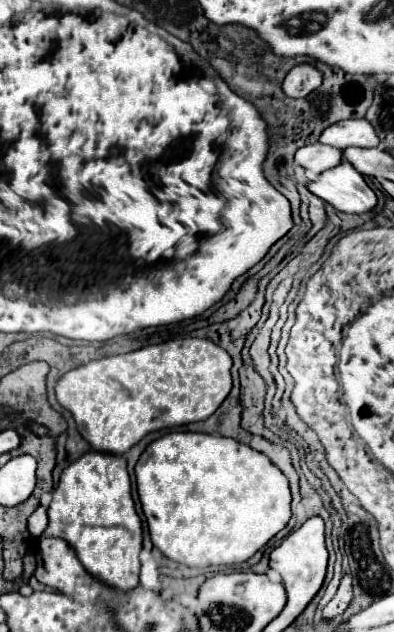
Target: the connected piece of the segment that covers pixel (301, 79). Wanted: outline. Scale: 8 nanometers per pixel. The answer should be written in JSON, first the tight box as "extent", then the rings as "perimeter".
{"extent":[283,65,321,99],"perimeter":[[[297,65],[293,67],[285,81],[283,81],[283,93],[293,99],[307,97],[311,91],[315,91],[321,85],[321,73],[311,65]]]}

